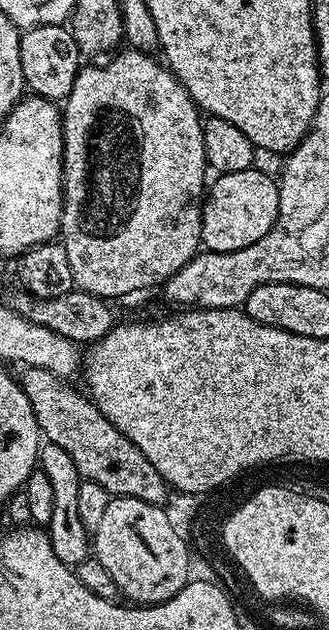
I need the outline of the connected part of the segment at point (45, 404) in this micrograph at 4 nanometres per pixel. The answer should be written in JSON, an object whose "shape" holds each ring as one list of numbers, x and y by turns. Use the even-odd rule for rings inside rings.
{"shape":[[29,367,22,373,24,375,21,375,21,386,25,397,29,397,29,405,33,405,35,427,38,430,43,430,42,438,46,442,61,445,61,449,65,449,65,453,69,453,69,457,73,457,73,465,77,465,83,479,97,481,97,485,101,485,101,489,105,489,113,497,124,495,146,503,166,504,169,484,163,480,161,473,157,473,157,469,153,469,149,457,145,457,145,453,141,453,141,449,137,449,137,445,133,445,133,441,129,441,129,437,125,437,104,417,82,390,80,390,81,392,74,391,67,384,70,382,64,376,49,373,49,369,44,367]]}

